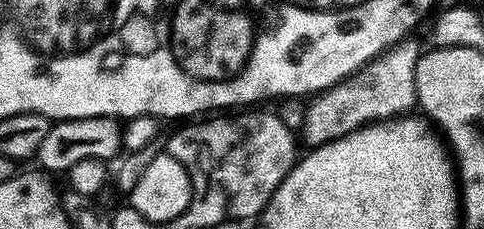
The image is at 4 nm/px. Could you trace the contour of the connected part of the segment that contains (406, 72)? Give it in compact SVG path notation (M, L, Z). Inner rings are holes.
M414 39L399 42L393 49L363 66L354 76L315 96L302 117L301 140L305 144L307 141L310 147L327 145L329 141L355 133L357 129L407 116L413 110L410 108L418 105L416 67L419 56L420 48Z

